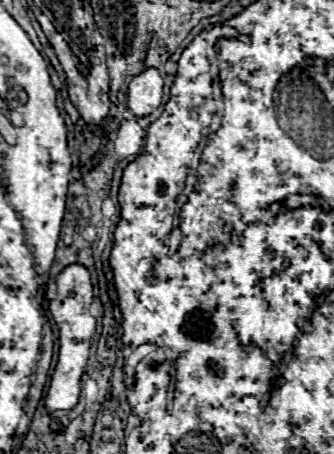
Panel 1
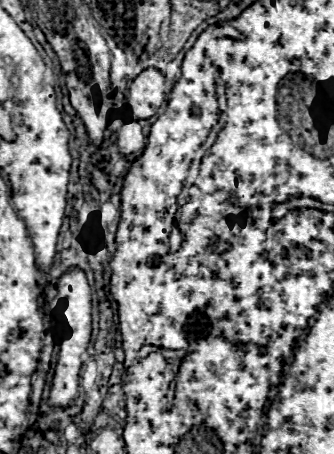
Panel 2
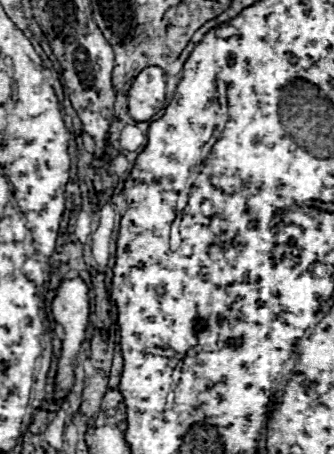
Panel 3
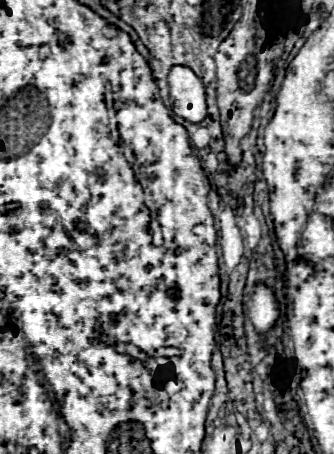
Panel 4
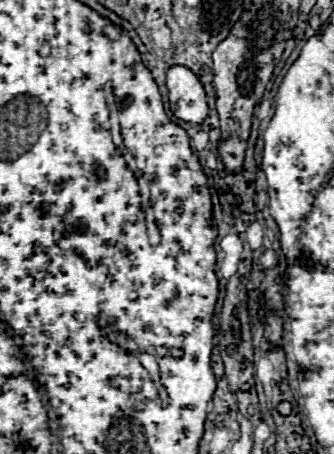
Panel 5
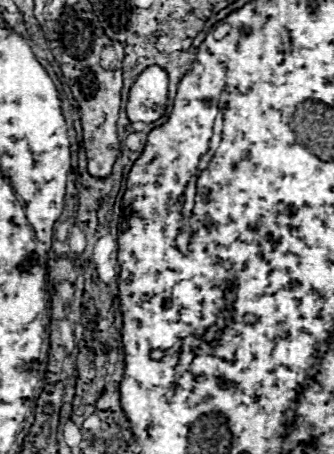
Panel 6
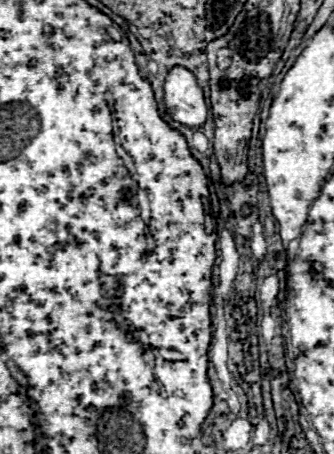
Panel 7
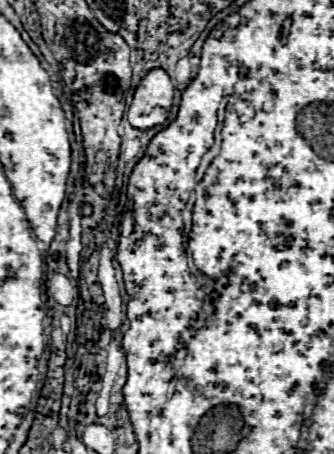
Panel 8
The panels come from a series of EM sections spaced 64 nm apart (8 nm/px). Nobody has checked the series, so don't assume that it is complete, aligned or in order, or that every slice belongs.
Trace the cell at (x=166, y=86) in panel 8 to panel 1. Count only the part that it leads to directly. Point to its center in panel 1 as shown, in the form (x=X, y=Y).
(x=145, y=94)

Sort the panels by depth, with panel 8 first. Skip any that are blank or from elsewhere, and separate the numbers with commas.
8, 7, 6, 5, 4, 3, 2, 1

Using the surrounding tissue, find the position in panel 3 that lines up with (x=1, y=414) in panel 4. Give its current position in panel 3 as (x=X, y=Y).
(x=332, y=414)

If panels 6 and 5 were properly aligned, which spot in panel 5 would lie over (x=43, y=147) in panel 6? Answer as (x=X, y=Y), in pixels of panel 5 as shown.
(x=290, y=147)

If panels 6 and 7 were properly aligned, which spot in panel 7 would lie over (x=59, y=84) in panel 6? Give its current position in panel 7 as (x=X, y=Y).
(x=274, y=84)

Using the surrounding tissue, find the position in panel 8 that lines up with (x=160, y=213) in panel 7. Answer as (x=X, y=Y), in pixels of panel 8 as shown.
(x=173, y=213)

